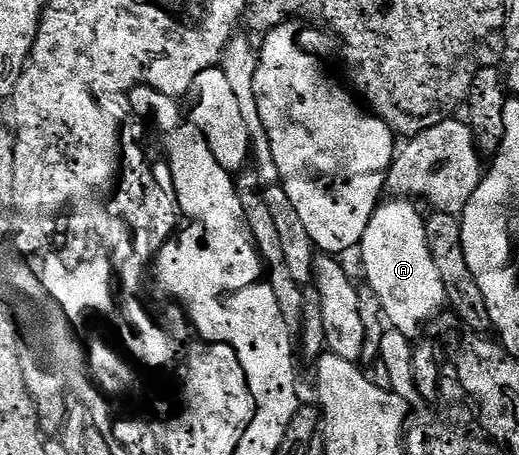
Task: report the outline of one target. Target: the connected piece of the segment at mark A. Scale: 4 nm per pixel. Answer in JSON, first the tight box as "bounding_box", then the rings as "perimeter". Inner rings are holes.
{"bounding_box":[359,200,446,336],"perimeter":[[[409,200],[389,201],[393,202],[382,201],[377,206],[363,232],[359,247],[361,266],[365,269],[368,293],[376,298],[376,305],[380,307],[384,321],[392,329],[413,336],[416,335],[417,326],[424,327],[446,309],[445,289],[443,282],[439,280],[439,272],[435,269],[435,260],[431,260],[431,252],[427,248],[425,218],[414,211]]]}

